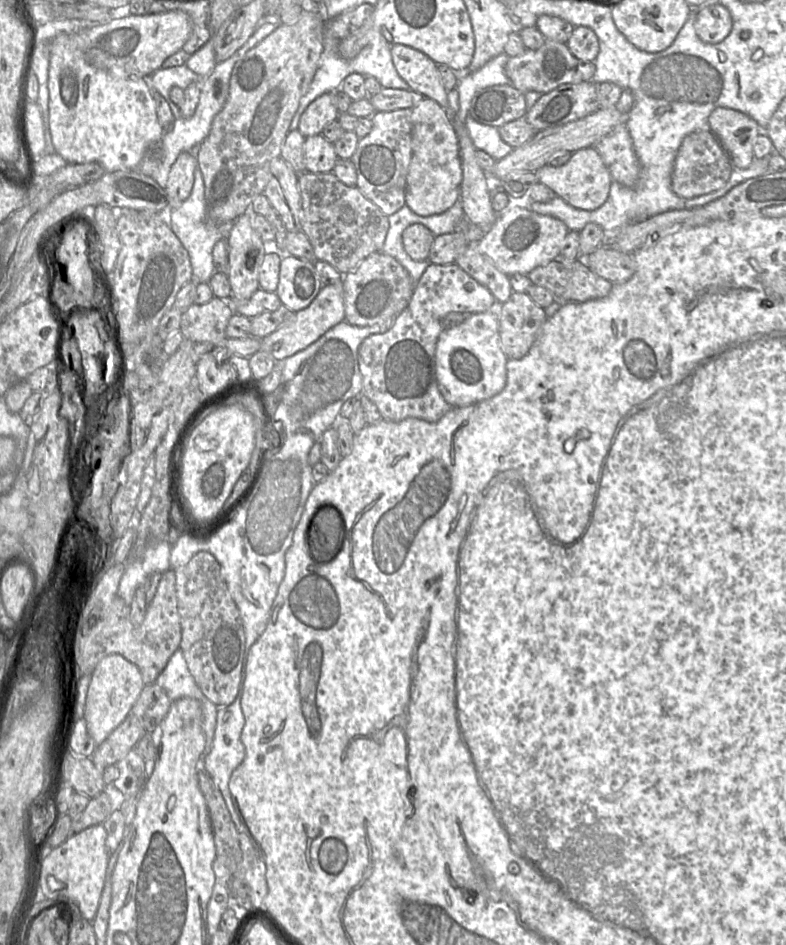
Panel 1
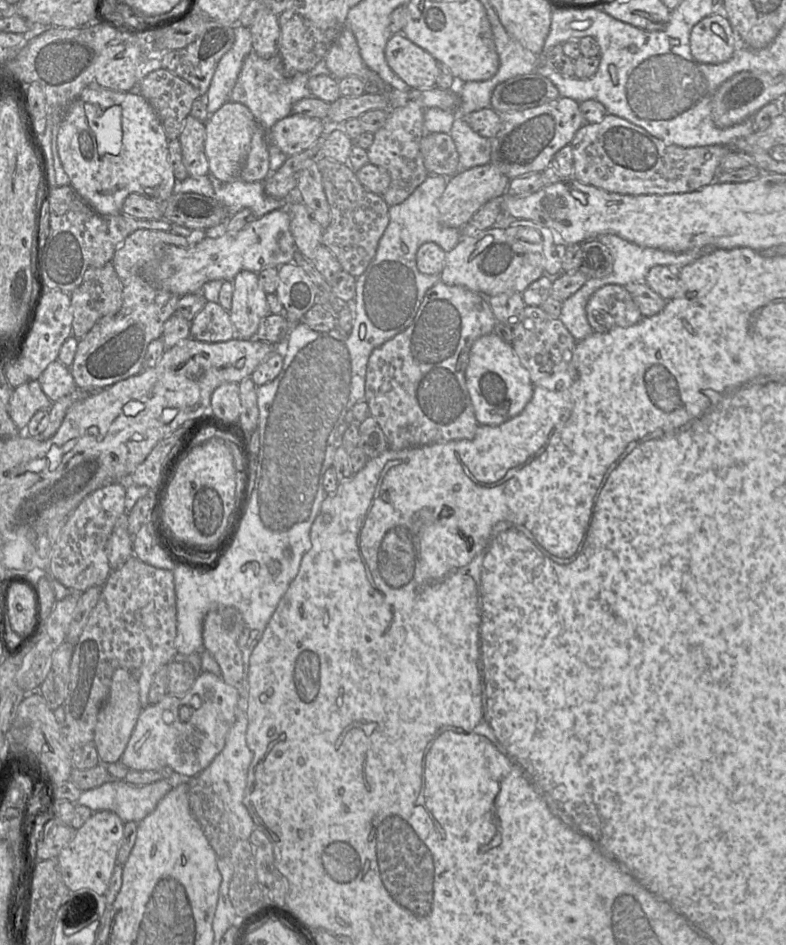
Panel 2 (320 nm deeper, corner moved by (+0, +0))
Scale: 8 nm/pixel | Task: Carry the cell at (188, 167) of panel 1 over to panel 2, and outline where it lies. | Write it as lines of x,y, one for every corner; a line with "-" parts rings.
189,115
184,121
179,136
182,162
189,177
207,176
209,173
205,154
205,136
205,123

